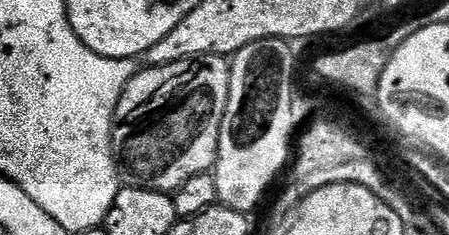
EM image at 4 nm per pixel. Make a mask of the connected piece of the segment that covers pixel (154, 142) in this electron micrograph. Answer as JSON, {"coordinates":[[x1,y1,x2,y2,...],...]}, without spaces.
{"coordinates":[[220,54,139,69,114,113,112,148,121,181,173,195,184,180,213,171,229,91,230,62]]}

